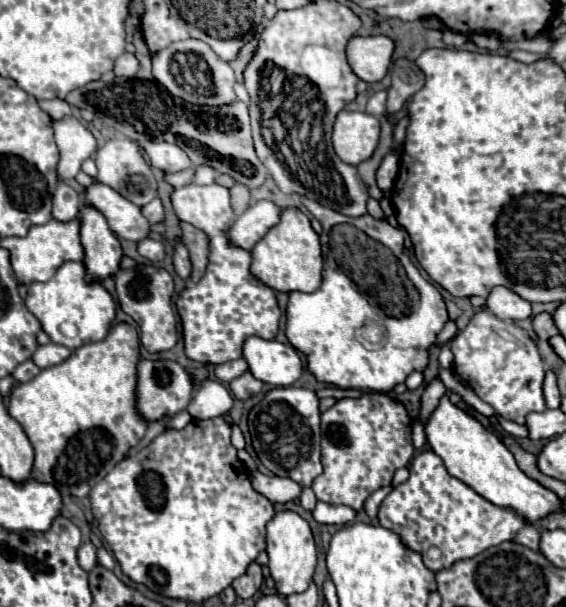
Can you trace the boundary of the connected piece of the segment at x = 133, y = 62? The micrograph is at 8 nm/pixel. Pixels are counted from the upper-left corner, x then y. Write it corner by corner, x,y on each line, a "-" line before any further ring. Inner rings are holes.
125,52
125,54
121,54
121,56
117,58
117,62
115,62
115,66
113,66
113,72
115,72
115,76
131,78
131,76
135,76
137,66
139,66
137,58
135,58
133,54
127,54
127,52

